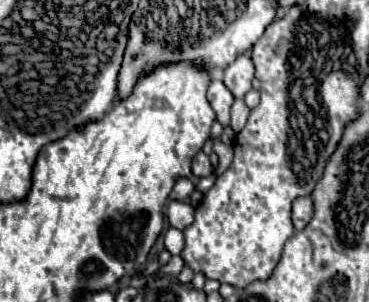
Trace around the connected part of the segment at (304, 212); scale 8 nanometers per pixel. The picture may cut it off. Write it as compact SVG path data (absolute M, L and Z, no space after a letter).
M299 197L293 201L293 225L297 227L297 231L305 229L305 225L311 221L313 217L313 201L311 197Z

